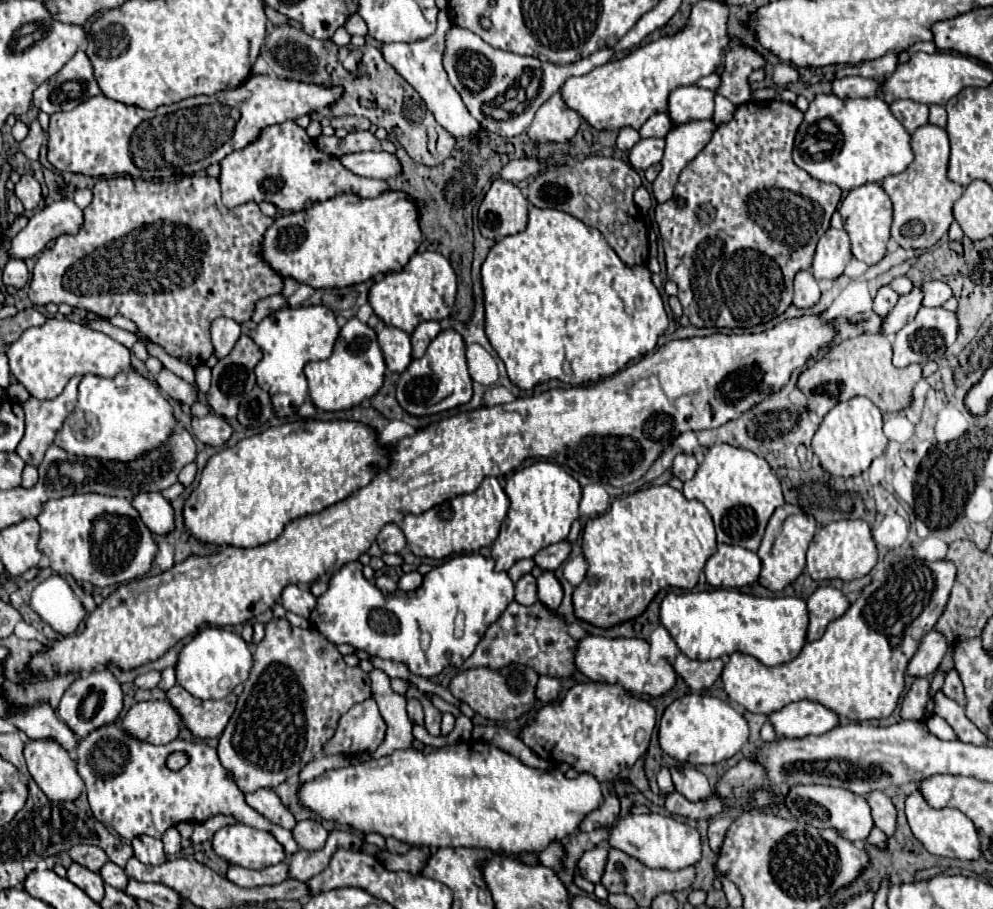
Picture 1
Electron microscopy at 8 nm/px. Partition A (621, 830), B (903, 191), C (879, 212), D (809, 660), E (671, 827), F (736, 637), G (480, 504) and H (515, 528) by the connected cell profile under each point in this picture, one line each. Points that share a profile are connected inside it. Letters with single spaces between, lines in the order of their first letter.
A E
B
C
D
F
G
H

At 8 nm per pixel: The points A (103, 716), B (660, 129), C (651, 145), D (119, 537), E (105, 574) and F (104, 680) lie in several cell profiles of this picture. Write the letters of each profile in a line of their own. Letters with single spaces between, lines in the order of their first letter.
A F
B
C
D E

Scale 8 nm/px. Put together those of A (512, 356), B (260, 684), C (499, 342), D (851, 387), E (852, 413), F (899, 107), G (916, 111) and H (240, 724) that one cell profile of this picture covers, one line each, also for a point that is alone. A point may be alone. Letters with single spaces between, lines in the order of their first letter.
A C
B H
D
E
F G

